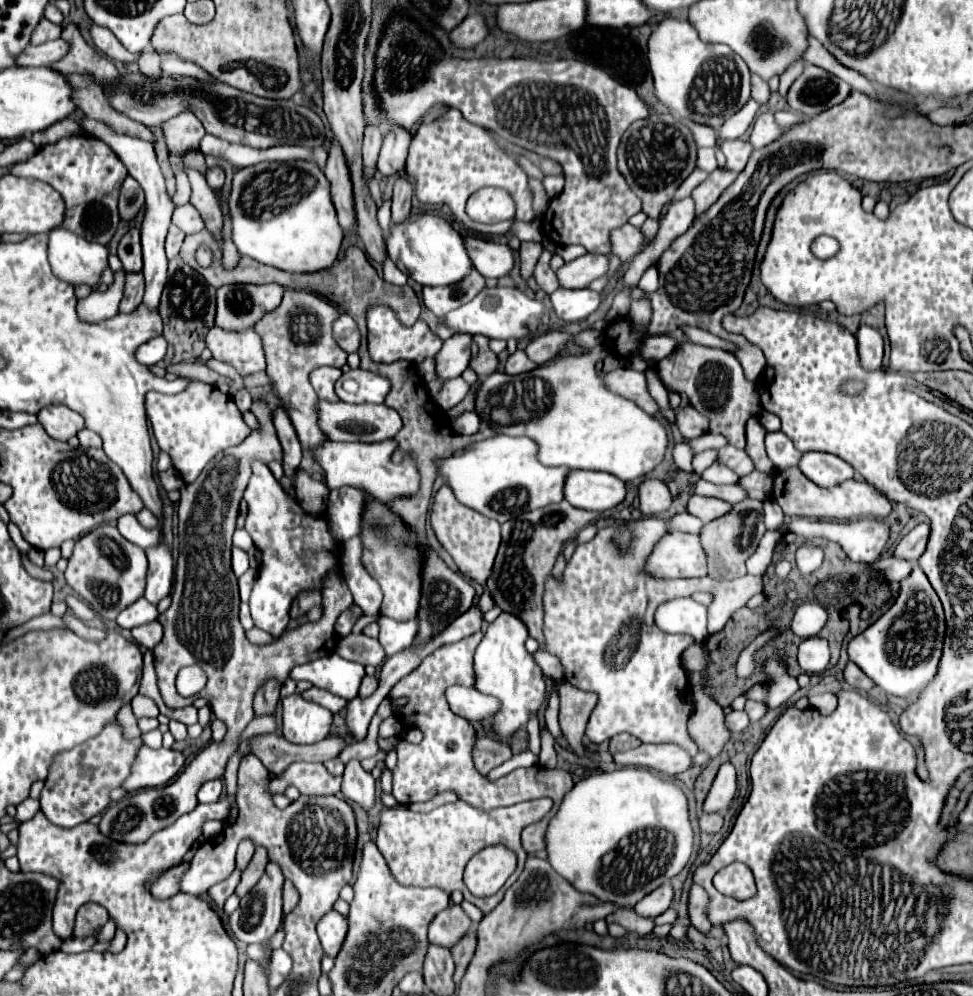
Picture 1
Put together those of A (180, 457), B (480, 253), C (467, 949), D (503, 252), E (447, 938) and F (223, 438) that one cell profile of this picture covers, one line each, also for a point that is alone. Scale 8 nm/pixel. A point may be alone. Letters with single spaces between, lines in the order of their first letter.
A F
B D
C
E

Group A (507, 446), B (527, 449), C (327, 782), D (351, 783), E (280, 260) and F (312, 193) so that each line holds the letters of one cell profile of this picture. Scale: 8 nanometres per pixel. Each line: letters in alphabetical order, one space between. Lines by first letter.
A B
C
D
E F

